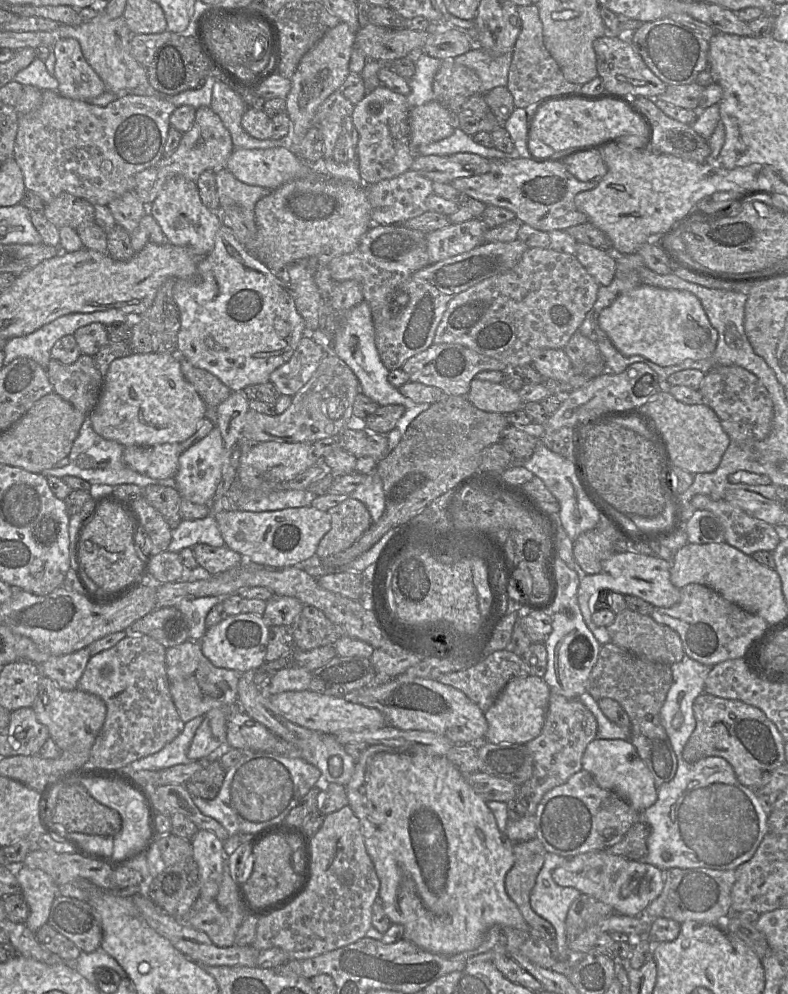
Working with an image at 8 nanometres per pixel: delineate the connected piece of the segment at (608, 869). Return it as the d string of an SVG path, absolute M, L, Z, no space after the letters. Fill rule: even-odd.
M607 850L591 851L568 858L552 872L553 880L562 887L573 887L582 894L611 906L616 913L640 916L663 890L664 872L639 860L613 855Z

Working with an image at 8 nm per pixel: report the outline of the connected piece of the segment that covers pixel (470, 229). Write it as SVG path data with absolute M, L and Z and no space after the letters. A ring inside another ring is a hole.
M474 218L426 234L430 264L469 252L484 243L486 230L482 219Z

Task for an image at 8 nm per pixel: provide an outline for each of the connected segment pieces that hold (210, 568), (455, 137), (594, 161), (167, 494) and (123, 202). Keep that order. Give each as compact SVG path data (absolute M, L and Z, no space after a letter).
M196 544L191 547L193 555L199 567L211 575L217 575L238 566L243 557L228 548L213 547L208 544Z
M459 127L455 129L451 136L413 150L417 156L451 156L456 153L467 152L487 159L509 158L509 155L495 147L487 148L477 144L471 136L464 133Z
M581 151L567 156L565 161L567 170L578 180L586 182L595 178L602 178L607 172L607 166L601 151Z
M149 485L143 488L143 497L163 516L171 529L175 529L182 517L180 515L181 496L175 488Z
M127 192L107 205L116 224L123 227L129 234L138 227L143 216L149 214L149 206L144 205L134 192Z

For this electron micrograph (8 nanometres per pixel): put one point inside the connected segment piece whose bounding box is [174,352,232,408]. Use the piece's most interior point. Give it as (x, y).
(213, 392)

